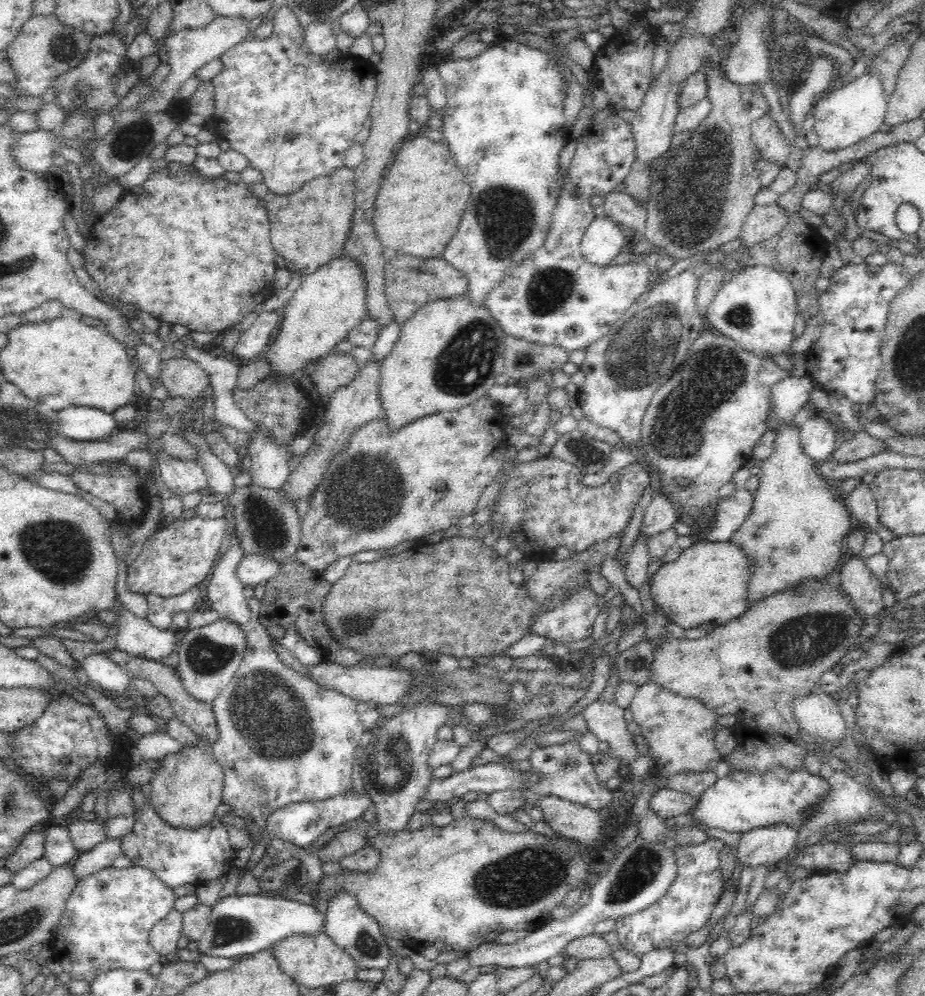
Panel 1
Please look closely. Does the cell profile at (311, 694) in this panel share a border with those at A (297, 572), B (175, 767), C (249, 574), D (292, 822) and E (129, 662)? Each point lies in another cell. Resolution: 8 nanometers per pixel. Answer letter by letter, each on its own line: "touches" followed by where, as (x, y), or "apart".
A: touches (263, 625)
B: touches (222, 770)
C: touches (235, 572)
D: touches (297, 802)
E: touches (215, 723)

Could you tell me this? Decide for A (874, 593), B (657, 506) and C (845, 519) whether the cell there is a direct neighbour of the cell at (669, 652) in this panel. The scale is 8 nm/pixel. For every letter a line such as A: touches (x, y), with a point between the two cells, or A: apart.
A: touches (854, 607)
B: apart
C: touches (795, 584)

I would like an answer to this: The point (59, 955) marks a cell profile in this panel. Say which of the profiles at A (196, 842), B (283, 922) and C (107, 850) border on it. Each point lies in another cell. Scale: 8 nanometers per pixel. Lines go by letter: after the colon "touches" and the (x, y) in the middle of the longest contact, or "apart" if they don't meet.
A: touches (154, 874)
B: apart
C: touches (95, 871)

